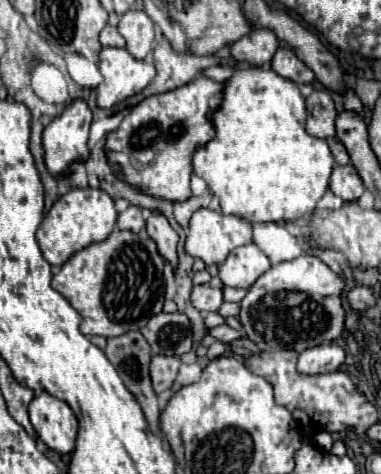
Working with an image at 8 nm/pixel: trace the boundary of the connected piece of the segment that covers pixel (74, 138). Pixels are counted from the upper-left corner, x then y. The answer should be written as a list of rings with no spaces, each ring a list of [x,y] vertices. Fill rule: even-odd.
[[[83,99],[71,101],[59,117],[55,117],[43,129],[43,151],[45,165],[53,175],[63,175],[69,163],[77,159],[87,159],[89,147],[89,125],[91,125],[91,109]]]

